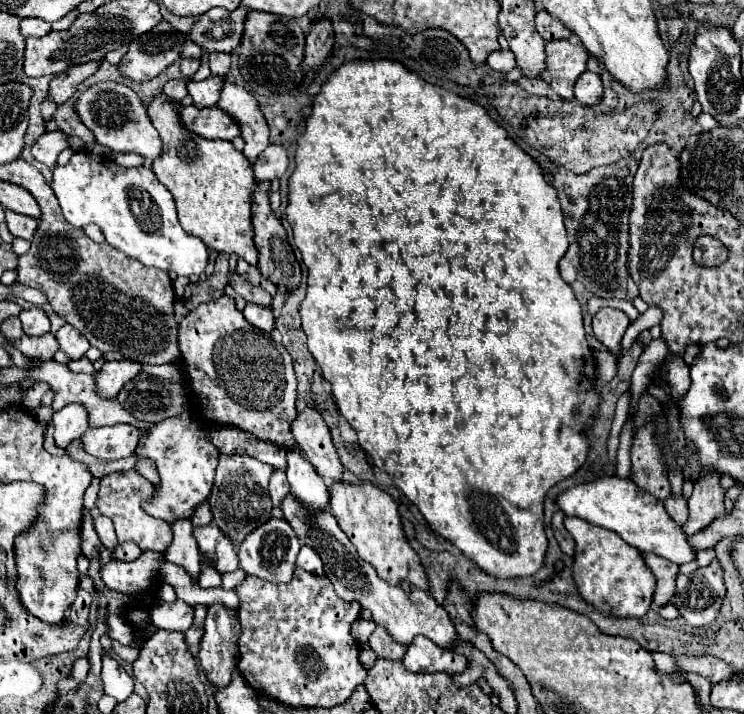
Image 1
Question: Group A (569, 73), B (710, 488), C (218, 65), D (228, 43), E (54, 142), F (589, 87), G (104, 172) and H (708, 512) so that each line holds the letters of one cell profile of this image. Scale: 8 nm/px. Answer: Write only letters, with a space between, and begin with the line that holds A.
A
B H
C
D
E
F
G

